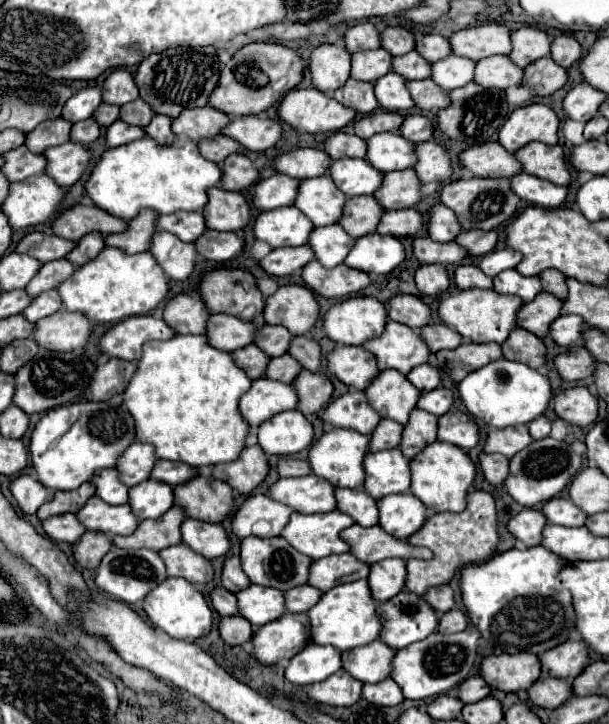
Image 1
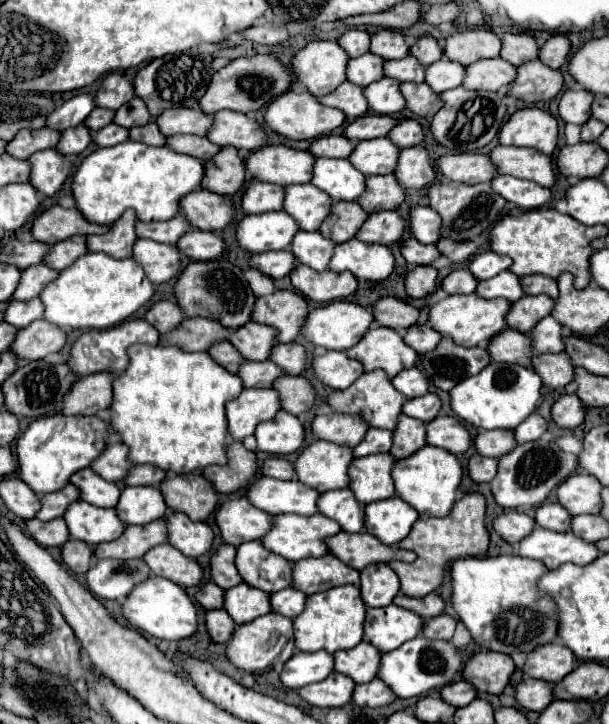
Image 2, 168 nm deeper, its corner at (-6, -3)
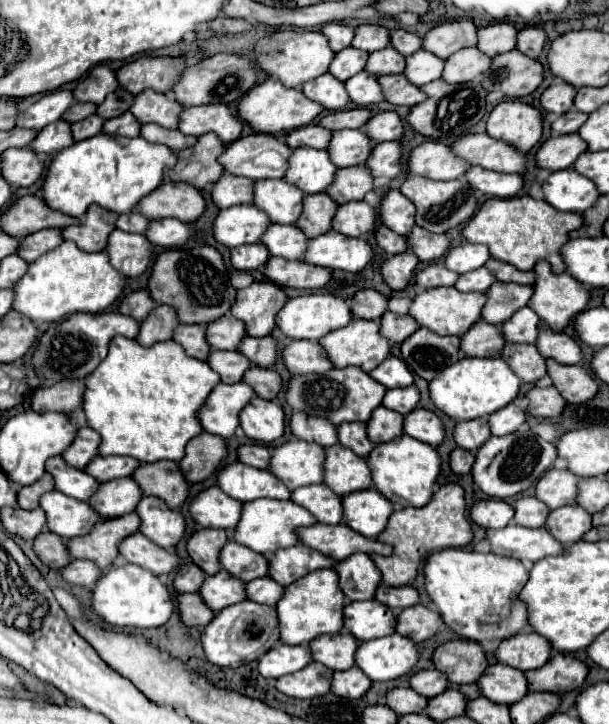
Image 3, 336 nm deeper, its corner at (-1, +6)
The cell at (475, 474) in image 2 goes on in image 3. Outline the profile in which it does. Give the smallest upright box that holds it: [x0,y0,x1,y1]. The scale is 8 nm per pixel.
[450,447,474,475]

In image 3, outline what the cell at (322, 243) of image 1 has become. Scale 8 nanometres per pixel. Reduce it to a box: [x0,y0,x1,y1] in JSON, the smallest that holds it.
[260,225,308,259]

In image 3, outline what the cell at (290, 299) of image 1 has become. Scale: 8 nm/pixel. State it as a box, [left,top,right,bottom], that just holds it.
[230,281,288,337]

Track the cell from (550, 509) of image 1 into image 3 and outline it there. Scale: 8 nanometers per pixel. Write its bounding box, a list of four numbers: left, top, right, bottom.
[514,497,550,527]

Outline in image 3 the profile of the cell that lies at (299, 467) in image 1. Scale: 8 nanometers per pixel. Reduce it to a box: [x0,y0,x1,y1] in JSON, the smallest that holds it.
[238,443,270,469]

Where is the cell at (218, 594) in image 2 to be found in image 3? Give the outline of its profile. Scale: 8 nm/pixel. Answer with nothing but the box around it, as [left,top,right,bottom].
[174,563,206,593]

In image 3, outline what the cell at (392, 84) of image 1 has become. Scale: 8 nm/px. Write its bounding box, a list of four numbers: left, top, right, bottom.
[344,71,382,105]

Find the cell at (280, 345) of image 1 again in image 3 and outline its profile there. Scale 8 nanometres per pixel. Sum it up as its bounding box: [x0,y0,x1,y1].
[206,313,244,351]

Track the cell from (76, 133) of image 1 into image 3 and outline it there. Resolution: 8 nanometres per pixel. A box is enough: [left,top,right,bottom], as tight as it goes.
[28,119,74,155]

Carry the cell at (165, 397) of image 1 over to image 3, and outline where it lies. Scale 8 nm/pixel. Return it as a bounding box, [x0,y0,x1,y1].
[82,335,220,463]

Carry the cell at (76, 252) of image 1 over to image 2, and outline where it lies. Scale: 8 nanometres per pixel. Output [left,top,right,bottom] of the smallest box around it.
[45,236,87,270]

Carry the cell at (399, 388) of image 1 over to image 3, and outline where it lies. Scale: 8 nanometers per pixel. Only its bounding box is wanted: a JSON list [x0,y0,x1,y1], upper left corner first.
[286,367,386,425]

